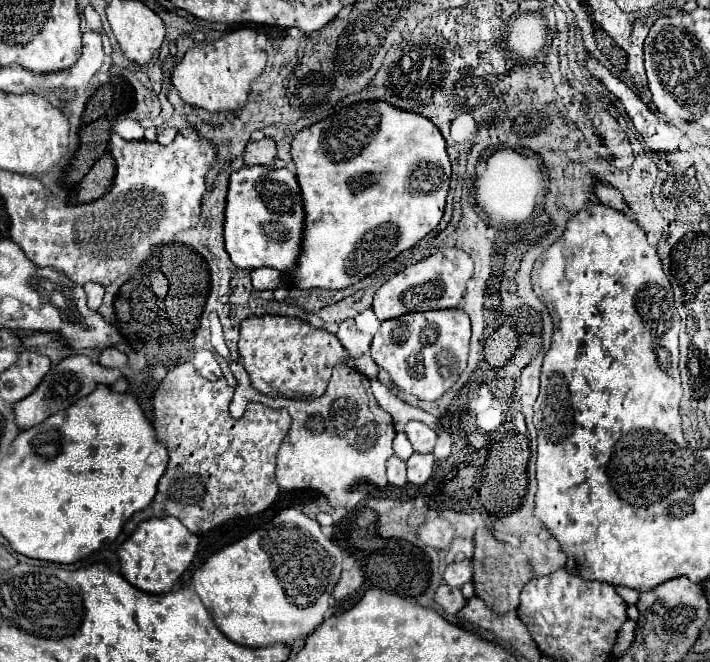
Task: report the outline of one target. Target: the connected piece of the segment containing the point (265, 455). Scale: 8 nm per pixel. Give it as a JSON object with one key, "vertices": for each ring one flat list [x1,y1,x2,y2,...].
{"vertices":[[193,362,179,364,177,368,167,372,155,392,153,428,157,432,157,438,169,450,169,464,159,480,159,490,153,502,125,524,125,534,131,534,139,522,161,516,175,516,193,534,205,534,231,518,259,514,275,502,279,494,279,486,275,482,275,460,279,446,291,428,291,416,285,412,285,408,275,410,265,404,247,404,245,414,239,420,233,420,229,416,231,398,233,388,227,384,225,378,211,382,195,370]]}

